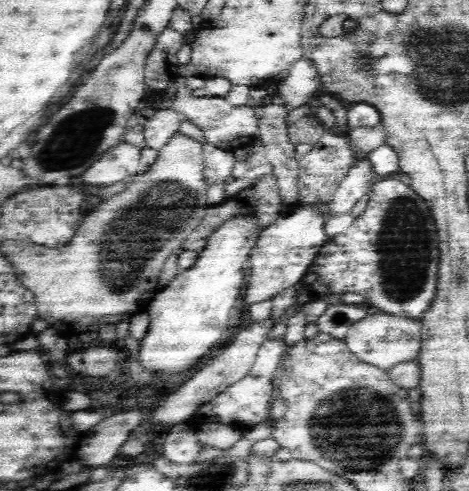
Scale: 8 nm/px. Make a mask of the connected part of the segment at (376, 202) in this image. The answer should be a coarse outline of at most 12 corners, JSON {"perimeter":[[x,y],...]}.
{"perimeter":[[394,176],[320,248],[310,302],[422,320],[438,232]]}

